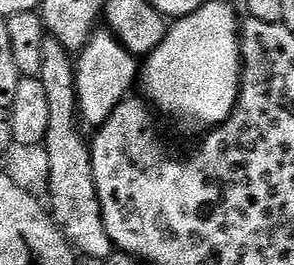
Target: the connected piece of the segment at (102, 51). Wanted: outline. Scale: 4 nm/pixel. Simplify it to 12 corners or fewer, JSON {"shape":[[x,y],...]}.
{"shape":[[97,30],[75,65],[80,119],[105,124],[138,57]]}

